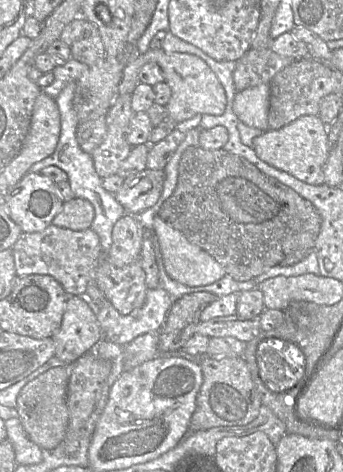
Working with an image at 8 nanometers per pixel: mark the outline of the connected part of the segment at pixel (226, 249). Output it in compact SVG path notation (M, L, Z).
M200 146L189 147L184 151L179 162L178 183L176 189L163 203L158 215L166 224L181 232L190 243L212 256L224 268L227 275L239 282L255 279L271 267L279 265L290 253L299 250L312 250L321 228L321 217L317 209L310 201L300 196L293 189L282 184L275 178L266 175L254 164L241 156L232 154L223 148L217 150L205 150Z

